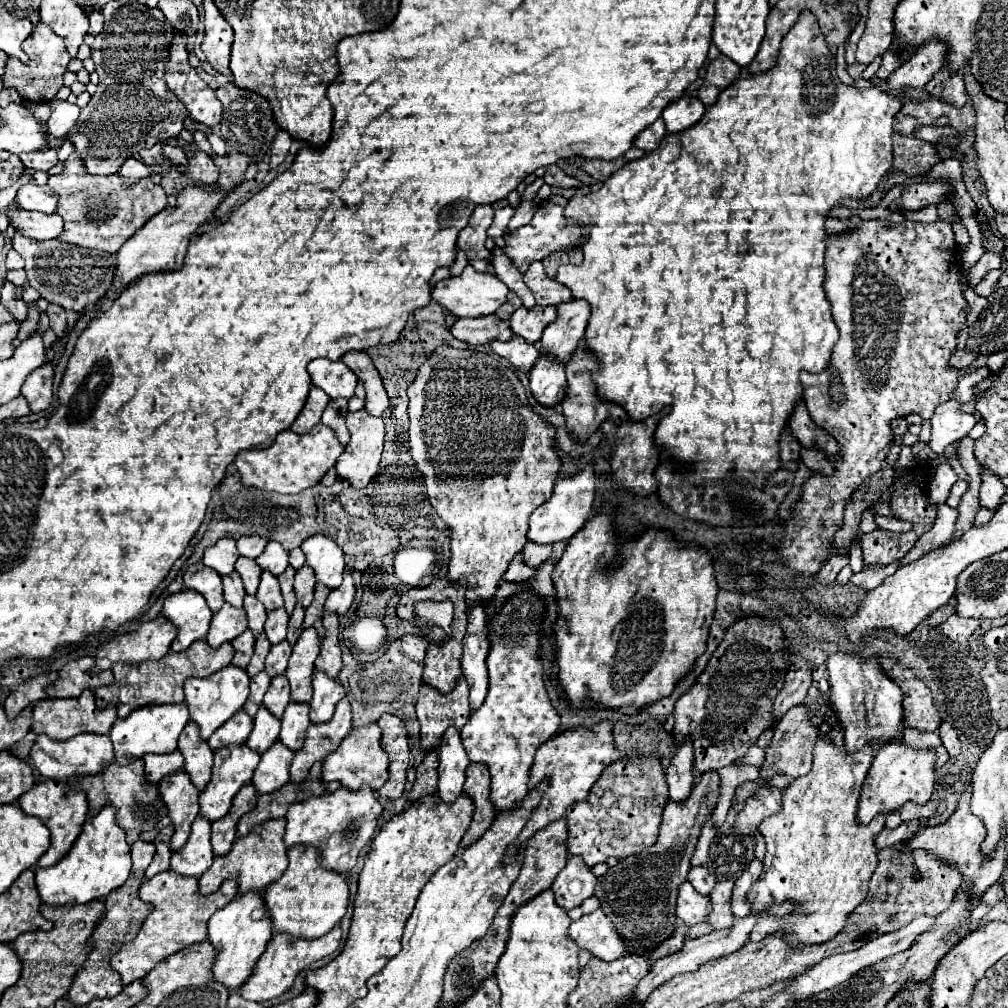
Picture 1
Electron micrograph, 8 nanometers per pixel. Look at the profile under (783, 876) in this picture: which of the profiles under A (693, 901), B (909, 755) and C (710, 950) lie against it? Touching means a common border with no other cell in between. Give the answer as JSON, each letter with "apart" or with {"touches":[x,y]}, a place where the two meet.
{"A":"apart","B":{"touches":[859,797]},"C":{"touches":[753,928]}}

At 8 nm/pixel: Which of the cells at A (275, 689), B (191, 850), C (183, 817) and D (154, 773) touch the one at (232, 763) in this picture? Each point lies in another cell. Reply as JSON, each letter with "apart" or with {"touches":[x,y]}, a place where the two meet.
{"A":"apart","B":{"touches":[206,817]},"C":{"touches":[198,803]},"D":"apart"}

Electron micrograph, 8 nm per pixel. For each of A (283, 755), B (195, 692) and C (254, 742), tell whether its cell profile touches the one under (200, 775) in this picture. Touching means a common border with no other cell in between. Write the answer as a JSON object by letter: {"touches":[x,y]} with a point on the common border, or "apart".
{"A":"apart","B":{"touches":[199,730]},"C":"apart"}

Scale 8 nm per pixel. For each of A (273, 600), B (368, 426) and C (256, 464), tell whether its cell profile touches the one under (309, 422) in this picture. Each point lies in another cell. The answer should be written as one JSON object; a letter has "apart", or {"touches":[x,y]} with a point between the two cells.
{"A":"apart","B":"apart","C":{"touches":[304,433]}}

